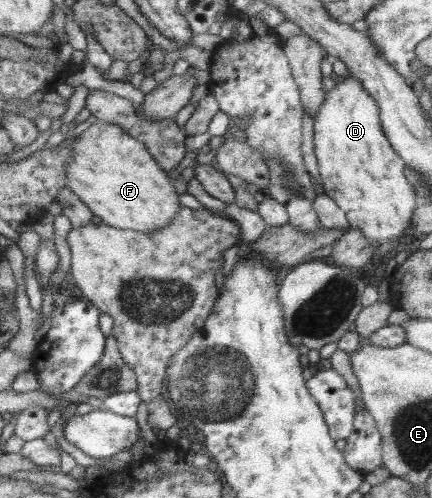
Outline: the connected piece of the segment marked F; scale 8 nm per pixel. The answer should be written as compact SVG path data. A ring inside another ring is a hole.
M97 121L76 138L72 147L74 154L68 165L68 187L87 203L103 223L121 229L136 229L153 233L168 228L185 208L181 205L181 194L168 170L156 160L148 145L132 137L123 127L104 121Z

